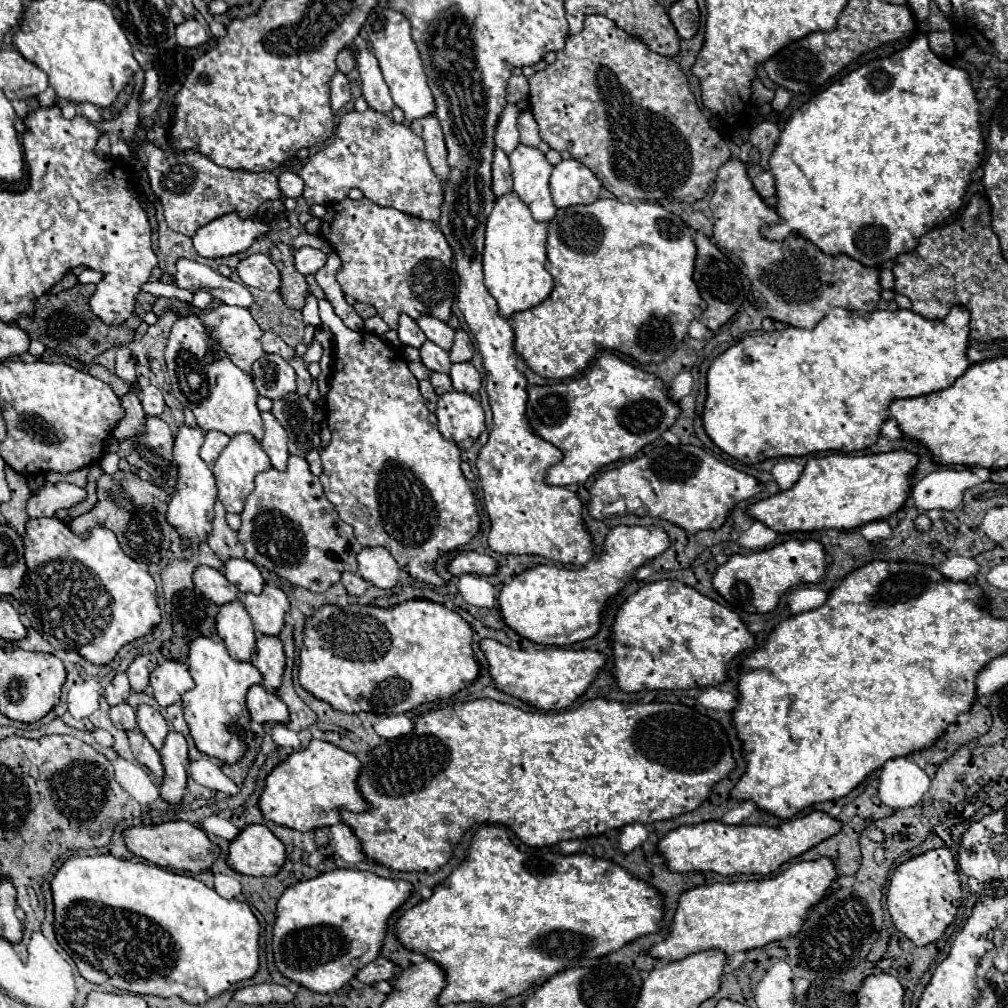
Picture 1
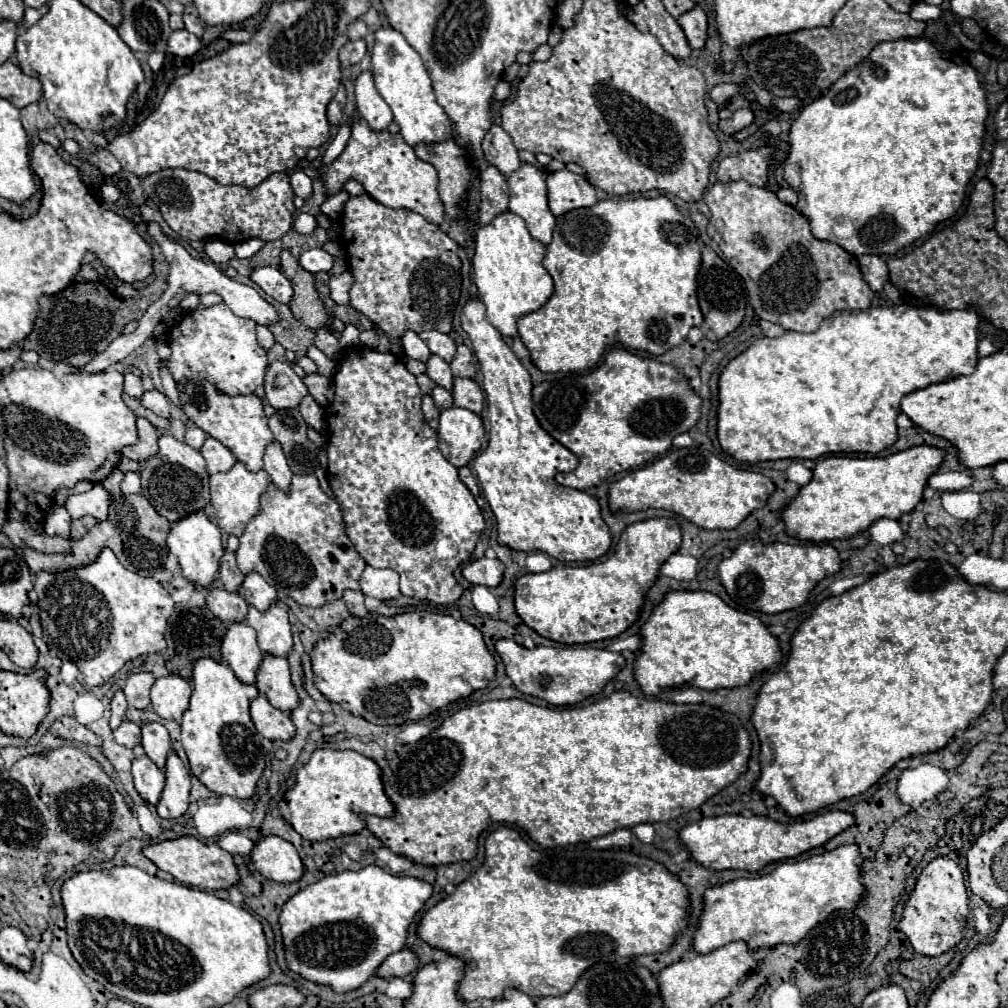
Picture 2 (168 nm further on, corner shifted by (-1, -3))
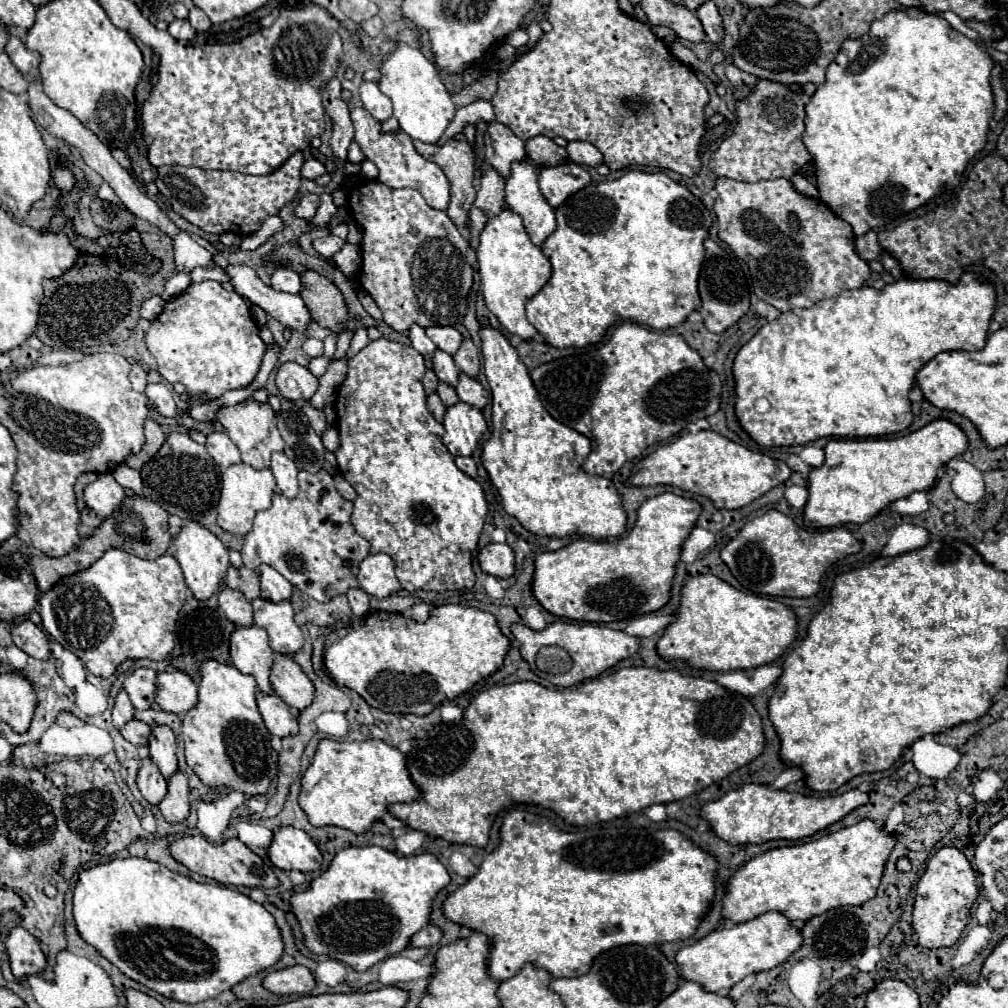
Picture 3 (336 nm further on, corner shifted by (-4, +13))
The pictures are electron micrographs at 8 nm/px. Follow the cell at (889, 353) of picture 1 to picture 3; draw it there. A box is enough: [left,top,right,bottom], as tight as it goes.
[733,272,995,446]

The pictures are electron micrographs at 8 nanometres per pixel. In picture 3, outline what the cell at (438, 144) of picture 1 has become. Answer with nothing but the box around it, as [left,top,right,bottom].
[413,140,475,228]

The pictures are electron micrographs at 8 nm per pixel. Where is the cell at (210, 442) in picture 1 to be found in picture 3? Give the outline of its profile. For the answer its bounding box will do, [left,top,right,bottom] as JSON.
[207,432,241,466]

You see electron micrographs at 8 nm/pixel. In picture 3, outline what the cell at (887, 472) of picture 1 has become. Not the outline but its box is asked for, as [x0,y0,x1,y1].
[803,420,967,530]

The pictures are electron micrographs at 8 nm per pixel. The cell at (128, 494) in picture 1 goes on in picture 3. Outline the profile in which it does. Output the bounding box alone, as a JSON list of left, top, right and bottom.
[31,492,171,590]

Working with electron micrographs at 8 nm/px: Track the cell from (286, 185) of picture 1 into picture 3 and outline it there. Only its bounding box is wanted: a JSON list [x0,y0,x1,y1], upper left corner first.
[301,158,325,180]

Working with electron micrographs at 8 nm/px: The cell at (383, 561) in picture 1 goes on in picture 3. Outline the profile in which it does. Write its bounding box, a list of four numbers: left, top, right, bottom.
[357,554,401,598]

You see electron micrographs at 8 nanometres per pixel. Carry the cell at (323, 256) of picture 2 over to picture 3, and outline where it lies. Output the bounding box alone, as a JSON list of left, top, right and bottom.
[313,234,345,258]

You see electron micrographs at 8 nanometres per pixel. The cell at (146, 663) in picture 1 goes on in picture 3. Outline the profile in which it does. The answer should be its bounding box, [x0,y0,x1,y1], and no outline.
[125,668,155,710]

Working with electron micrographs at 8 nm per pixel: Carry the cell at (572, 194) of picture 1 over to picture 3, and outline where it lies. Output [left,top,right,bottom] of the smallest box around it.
[539,162,591,208]

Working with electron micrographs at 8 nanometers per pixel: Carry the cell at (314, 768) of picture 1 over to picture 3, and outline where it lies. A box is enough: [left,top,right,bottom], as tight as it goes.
[299,740,419,834]

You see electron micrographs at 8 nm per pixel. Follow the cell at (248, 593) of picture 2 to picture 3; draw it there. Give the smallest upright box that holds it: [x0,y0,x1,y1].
[259,564,293,602]

